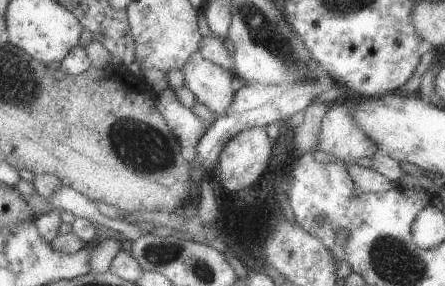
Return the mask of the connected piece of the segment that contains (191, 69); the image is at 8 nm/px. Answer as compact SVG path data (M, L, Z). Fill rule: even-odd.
M201 50L183 69L187 73L187 86L198 100L217 116L227 115L237 99L240 78L233 71L205 59Z

